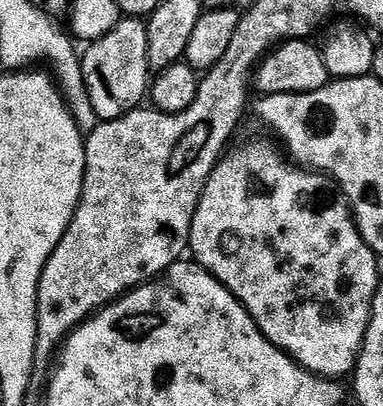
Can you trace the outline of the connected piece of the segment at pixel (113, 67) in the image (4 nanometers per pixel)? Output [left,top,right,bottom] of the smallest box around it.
[83,19,150,121]

